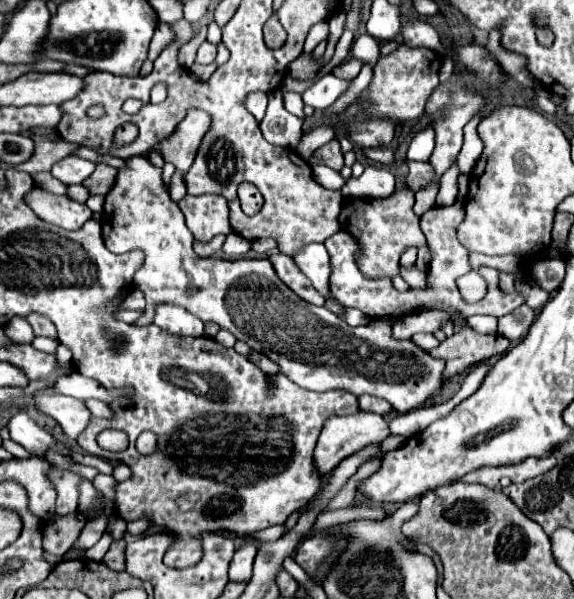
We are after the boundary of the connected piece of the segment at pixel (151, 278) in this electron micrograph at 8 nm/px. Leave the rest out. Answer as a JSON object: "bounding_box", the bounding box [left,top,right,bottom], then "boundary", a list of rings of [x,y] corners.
{"bounding_box":[103,157,445,413],"boundary":[[[129,157],[125,167],[117,169],[115,183],[111,191],[105,195],[103,207],[103,239],[111,253],[129,253],[133,249],[141,249],[145,253],[143,265],[137,269],[133,277],[133,285],[145,293],[147,307],[143,315],[135,321],[137,327],[145,327],[153,323],[155,307],[161,303],[171,303],[187,309],[191,315],[199,317],[203,323],[213,321],[221,329],[231,331],[239,341],[245,341],[253,351],[267,355],[277,361],[281,371],[299,387],[309,391],[331,391],[331,389],[347,389],[355,395],[373,395],[389,401],[395,411],[409,413],[423,405],[431,395],[439,395],[443,391],[445,379],[445,361],[431,357],[425,349],[417,347],[413,341],[395,339],[391,333],[391,325],[385,321],[369,321],[367,325],[349,327],[327,307],[315,307],[303,299],[299,299],[275,273],[269,259],[239,259],[239,261],[223,261],[223,259],[201,259],[193,251],[193,239],[187,231],[185,217],[177,203],[171,201],[169,193],[161,181],[161,169],[153,167],[145,157]]]}

